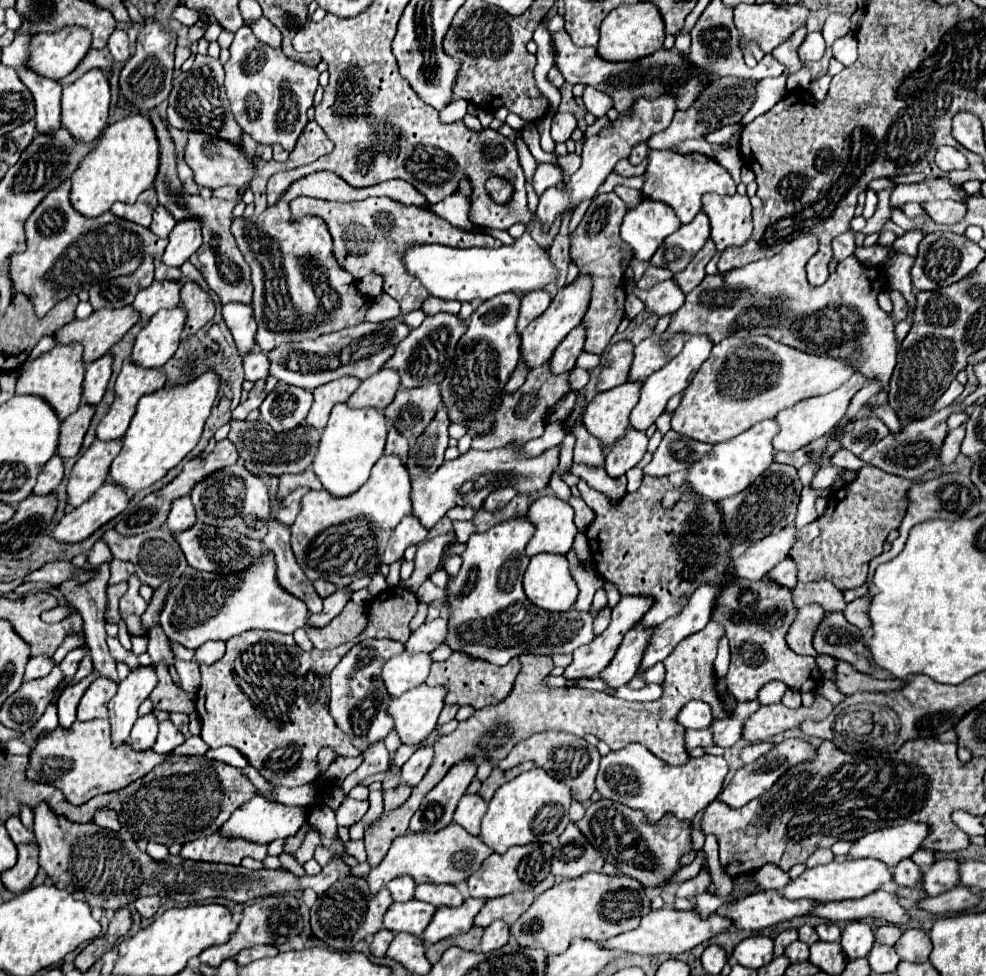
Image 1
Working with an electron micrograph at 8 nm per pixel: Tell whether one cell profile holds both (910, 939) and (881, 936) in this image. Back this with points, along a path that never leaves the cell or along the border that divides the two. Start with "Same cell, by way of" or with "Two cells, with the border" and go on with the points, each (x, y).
Two cells, with the border (893, 947), (899, 941), (899, 938), (901, 937), (903, 930)

